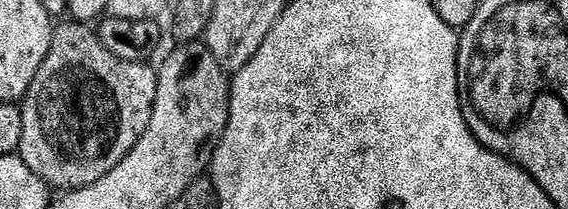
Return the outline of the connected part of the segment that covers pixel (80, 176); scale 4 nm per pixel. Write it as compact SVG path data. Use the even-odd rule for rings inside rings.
M68 21L54 29L51 52L20 107L23 132L19 155L48 187L57 192L87 188L103 180L111 168L118 166L147 132L157 96L158 71L152 70L152 65L128 62L115 56L101 42L100 33L92 25Z

